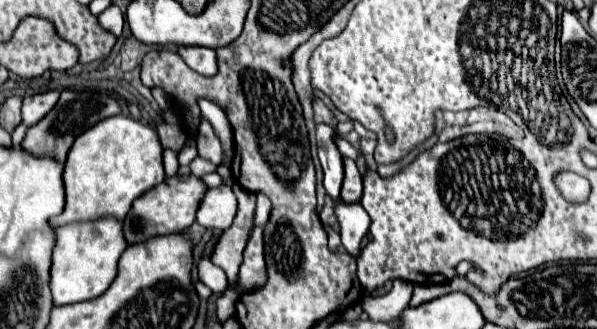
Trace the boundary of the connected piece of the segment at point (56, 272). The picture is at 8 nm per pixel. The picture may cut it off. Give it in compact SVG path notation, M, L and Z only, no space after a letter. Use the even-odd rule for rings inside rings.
M98 219L90 223L70 223L54 229L54 251L50 267L50 291L54 305L88 301L102 295L116 277L116 263L126 249L122 223Z

